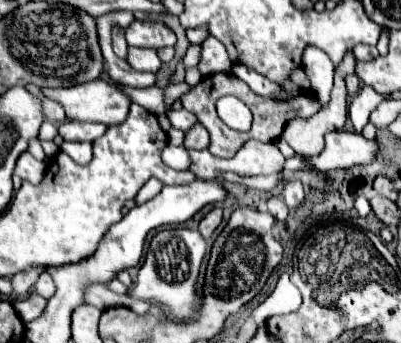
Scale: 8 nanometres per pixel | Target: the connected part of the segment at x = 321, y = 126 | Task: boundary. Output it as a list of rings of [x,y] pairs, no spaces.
[[[347,51],[341,65],[335,69],[335,85],[333,85],[333,93],[331,93],[331,101],[325,109],[321,109],[319,113],[315,113],[311,119],[291,119],[285,125],[285,131],[281,133],[281,137],[295,149],[295,153],[299,155],[319,155],[323,151],[323,137],[329,131],[337,131],[343,127],[345,119],[347,119],[347,89],[345,89],[345,77],[355,73],[355,55],[353,51]]]

